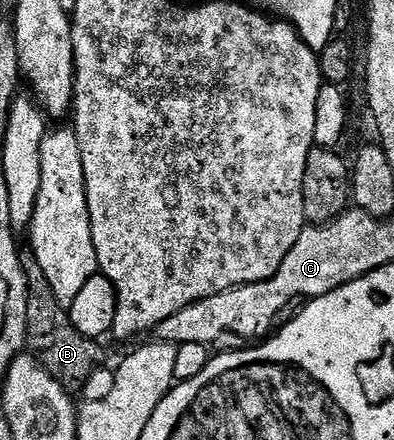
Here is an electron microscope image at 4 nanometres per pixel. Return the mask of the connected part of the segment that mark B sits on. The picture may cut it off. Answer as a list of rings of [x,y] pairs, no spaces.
[[[22,249],[21,259],[25,262],[29,299],[27,300],[27,340],[28,353],[37,359],[63,389],[70,392],[84,391],[91,372],[102,369],[105,354],[101,351],[102,343],[96,338],[83,336],[71,324],[68,309],[51,293],[51,284],[47,284],[47,276],[43,276],[43,268],[39,268],[32,249]]]

